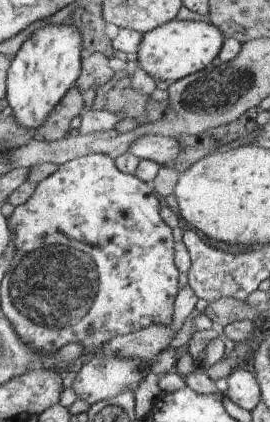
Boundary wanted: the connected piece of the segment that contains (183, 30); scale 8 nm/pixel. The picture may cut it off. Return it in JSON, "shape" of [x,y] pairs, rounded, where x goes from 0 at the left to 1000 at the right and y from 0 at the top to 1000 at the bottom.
{"shape":[[[637,47],[533,83],[500,137],[515,159],[578,190],[656,194],[770,159],[811,133],[830,92],[781,52]]]}

